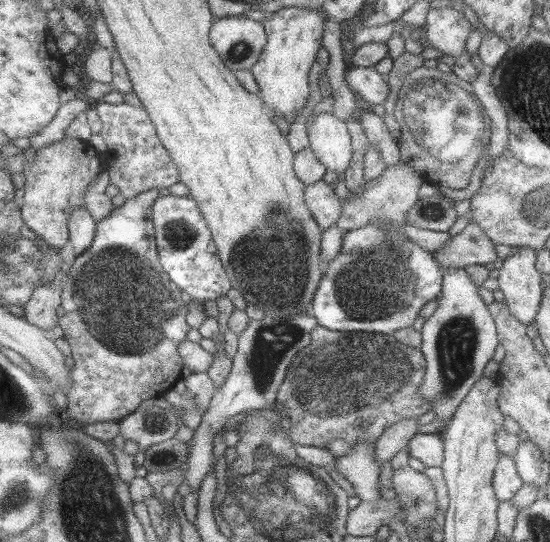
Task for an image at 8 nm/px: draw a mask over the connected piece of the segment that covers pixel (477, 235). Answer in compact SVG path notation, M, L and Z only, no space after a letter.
M470 216L465 229L452 236L441 248L432 252L443 269L466 268L471 264L486 265L499 259L492 240Z

